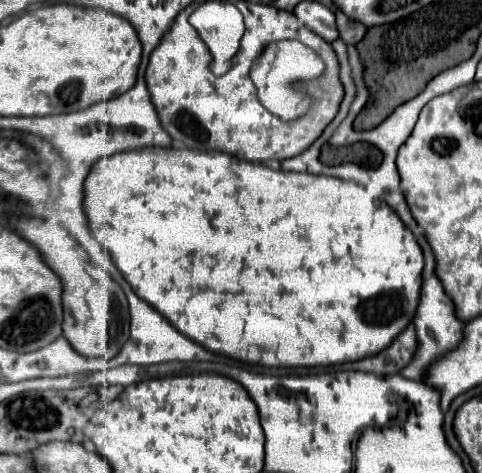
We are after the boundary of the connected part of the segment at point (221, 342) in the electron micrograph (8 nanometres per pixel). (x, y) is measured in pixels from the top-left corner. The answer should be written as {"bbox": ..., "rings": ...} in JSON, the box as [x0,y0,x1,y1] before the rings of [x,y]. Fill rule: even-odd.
{"bbox":[83,146,421,366],"rings":[[[147,146],[125,150],[97,160],[83,184],[83,210],[89,220],[91,234],[111,252],[113,264],[131,284],[133,292],[165,316],[181,334],[201,344],[203,348],[261,366],[333,366],[355,362],[365,354],[375,354],[405,330],[413,320],[417,298],[421,292],[421,248],[413,234],[403,226],[399,216],[383,202],[375,200],[365,188],[355,182],[337,180],[331,176],[313,176],[299,172],[271,170],[265,164],[239,160],[225,152],[201,152],[193,148],[161,148]]]}

